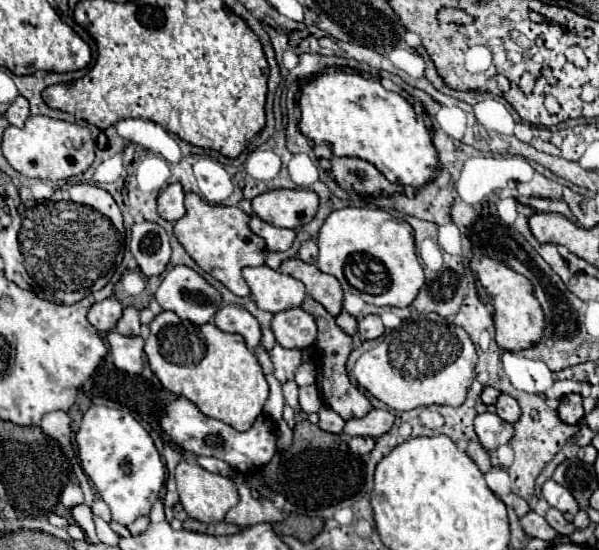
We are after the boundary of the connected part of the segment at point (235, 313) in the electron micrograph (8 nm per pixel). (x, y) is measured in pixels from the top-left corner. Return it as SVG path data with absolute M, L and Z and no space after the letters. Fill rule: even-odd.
M223 305L213 317L213 323L227 333L239 333L245 339L245 345L253 351L261 341L261 329L257 319L239 305Z

